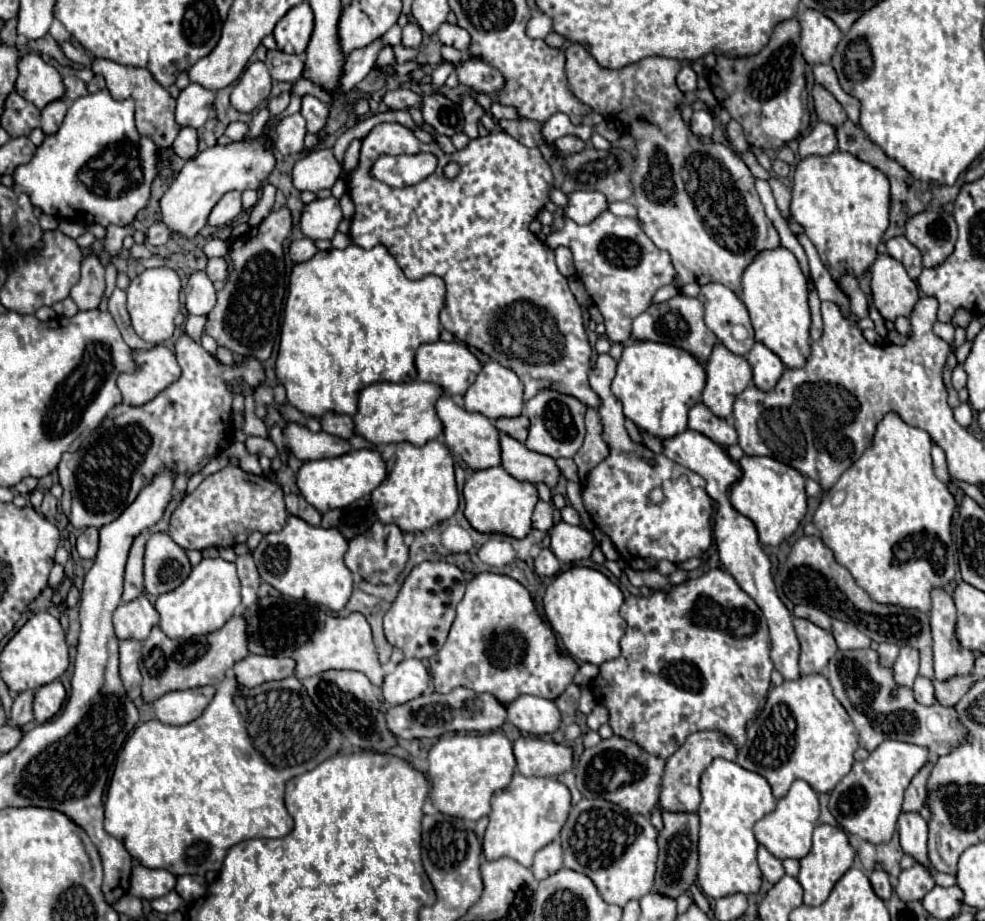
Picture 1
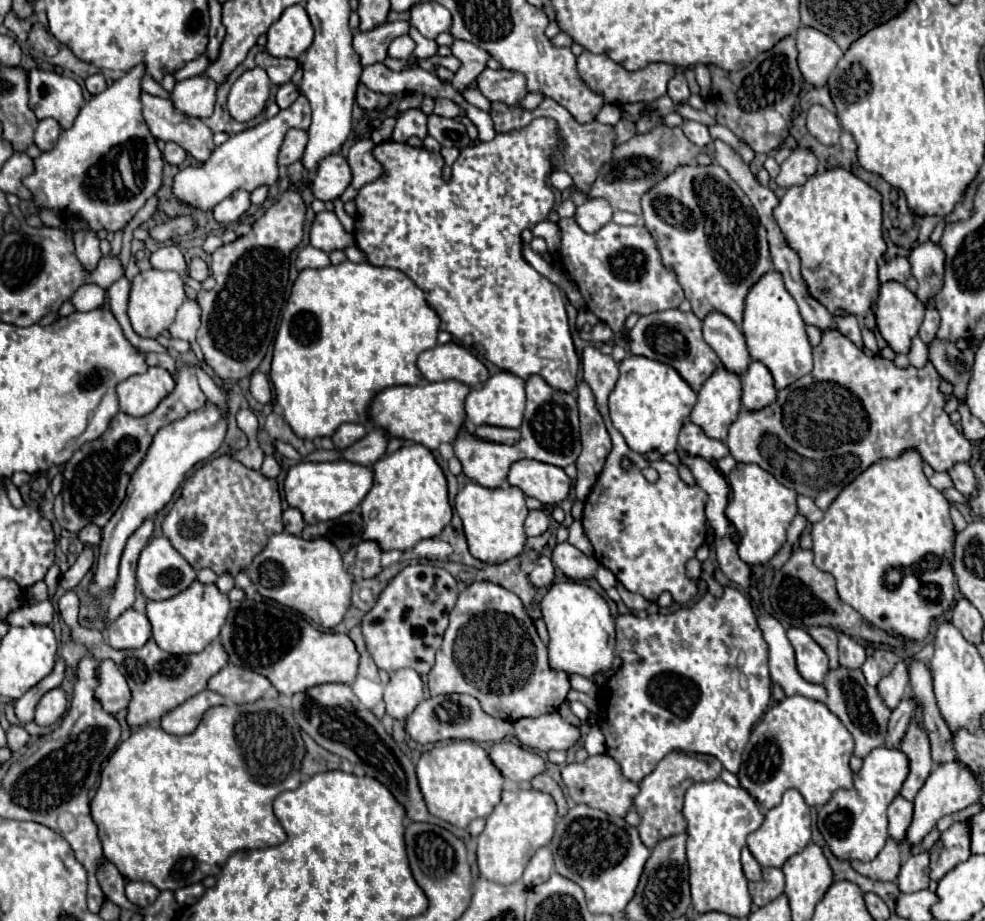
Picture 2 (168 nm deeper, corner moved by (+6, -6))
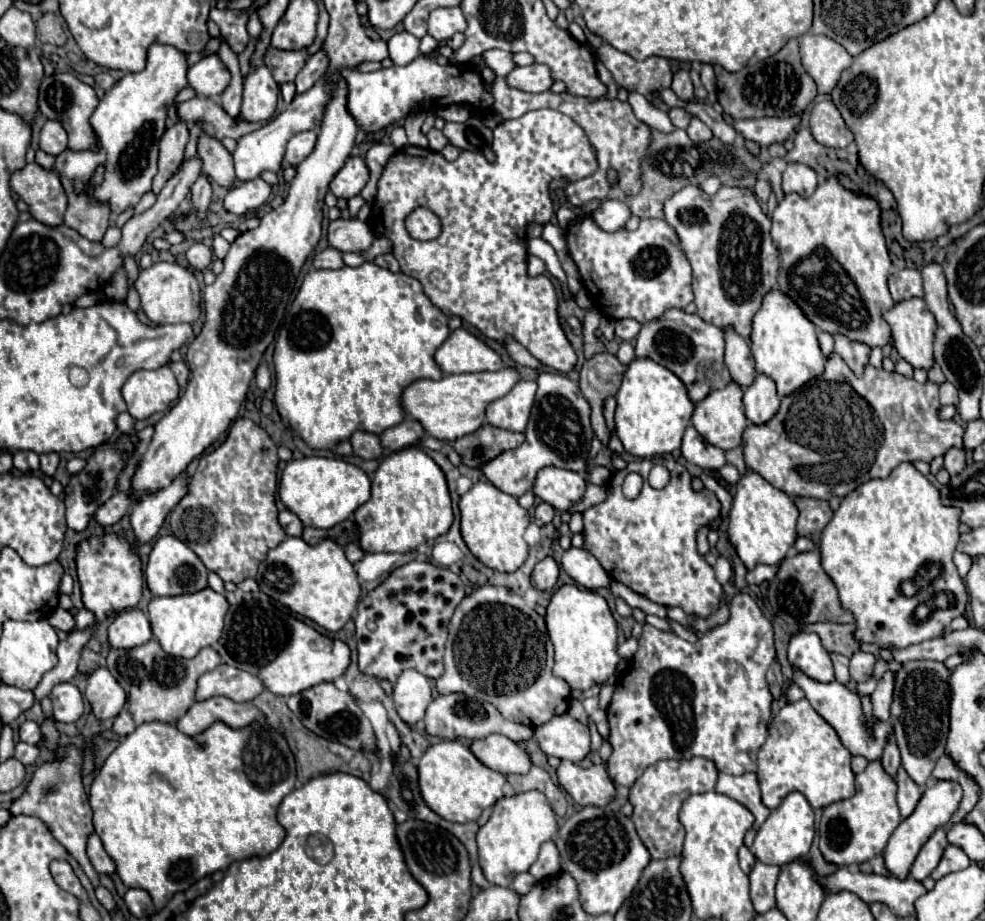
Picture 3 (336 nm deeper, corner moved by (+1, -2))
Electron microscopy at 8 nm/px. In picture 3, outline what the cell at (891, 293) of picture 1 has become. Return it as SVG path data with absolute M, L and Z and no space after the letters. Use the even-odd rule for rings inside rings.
M921 298L897 302L883 318L893 330L893 346L899 356L913 368L931 370L935 364L933 336L937 322L925 302Z

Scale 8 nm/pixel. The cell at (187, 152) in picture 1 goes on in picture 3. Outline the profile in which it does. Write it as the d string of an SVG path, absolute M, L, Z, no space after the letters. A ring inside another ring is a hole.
M175 122L171 124L165 134L159 140L159 170L157 176L153 178L153 192L159 194L165 182L177 172L179 164L183 162L185 146L189 140L189 128L185 122Z

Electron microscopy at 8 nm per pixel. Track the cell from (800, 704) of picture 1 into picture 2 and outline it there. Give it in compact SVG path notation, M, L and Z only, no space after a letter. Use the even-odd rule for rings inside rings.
M786 696L778 704L772 704L766 710L766 714L760 718L760 722L756 722L756 728L752 728L750 740L742 752L738 780L766 810L778 806L782 794L788 788L796 788L804 796L808 806L822 806L830 800L830 796L838 788L852 786L854 772L848 766L852 752L854 752L852 734L844 728L840 718L826 708L826 704L806 698L806 696Z

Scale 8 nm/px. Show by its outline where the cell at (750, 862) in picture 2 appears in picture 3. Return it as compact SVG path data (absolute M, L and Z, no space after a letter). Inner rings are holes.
M741 846L739 848L739 864L741 864L741 870L745 872L745 874L749 874L751 872L751 866L755 864L755 856L749 852L749 848L745 848L745 846Z

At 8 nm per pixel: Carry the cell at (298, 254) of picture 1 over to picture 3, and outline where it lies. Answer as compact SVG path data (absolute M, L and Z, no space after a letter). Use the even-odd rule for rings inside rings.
M325 248L321 254L315 256L313 260L313 266L315 268L331 268L331 270L337 270L337 268L343 268L343 258L341 258L341 252L335 250L335 248Z

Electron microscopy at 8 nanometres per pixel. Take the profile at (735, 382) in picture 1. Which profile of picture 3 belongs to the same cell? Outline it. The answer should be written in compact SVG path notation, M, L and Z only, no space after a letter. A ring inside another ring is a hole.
M731 382L721 390L713 390L705 400L695 404L695 412L693 412L691 422L697 428L697 432L709 444L713 444L713 446L717 446L721 450L733 450L733 448L741 446L743 430L749 424L749 420L745 418L745 412L743 412L741 398L743 398L743 388L739 384L735 384L735 382Z

